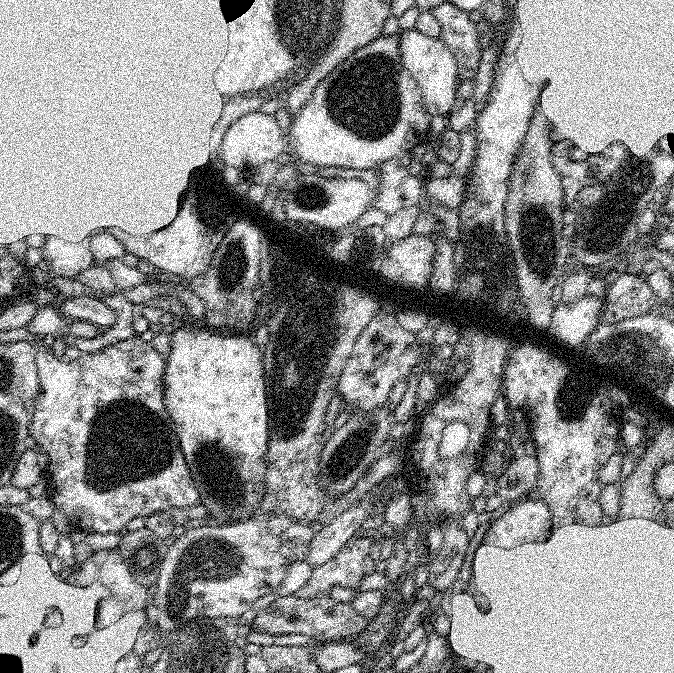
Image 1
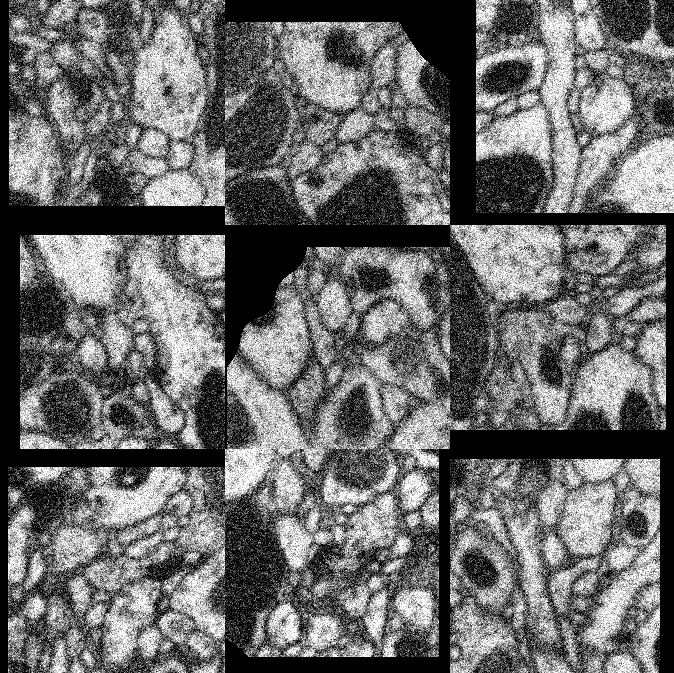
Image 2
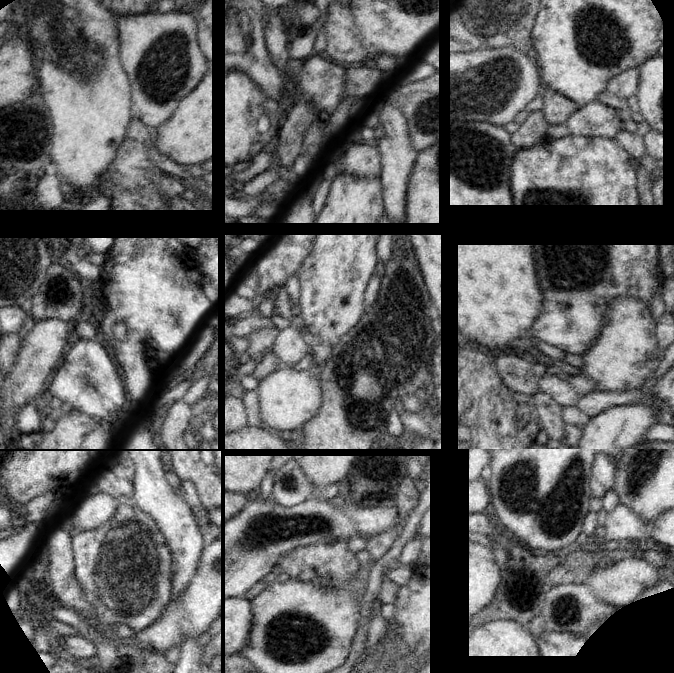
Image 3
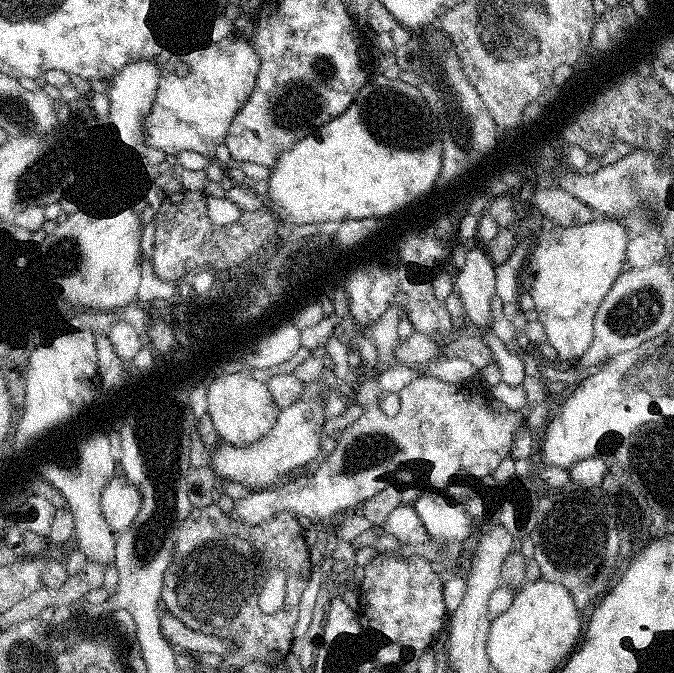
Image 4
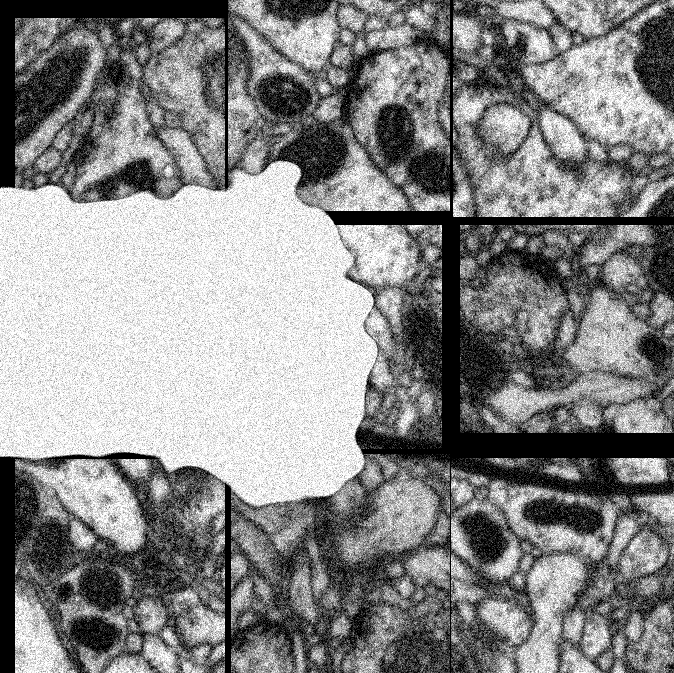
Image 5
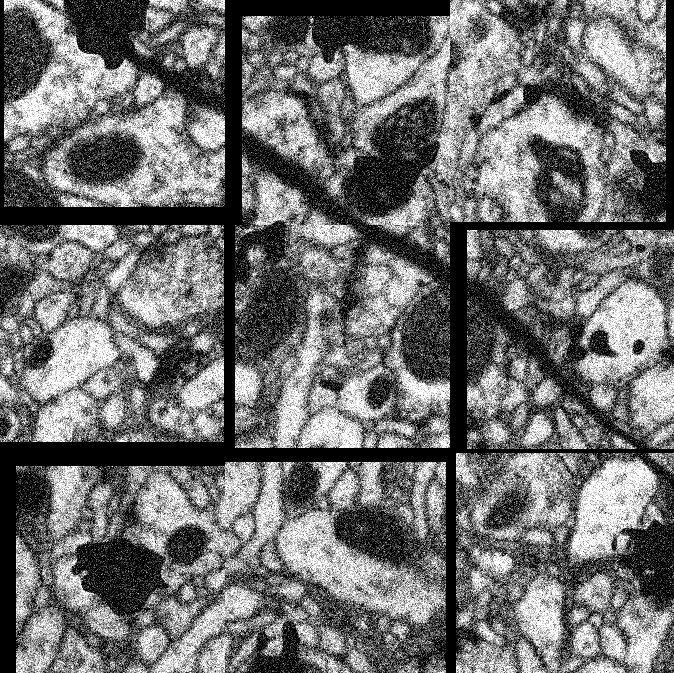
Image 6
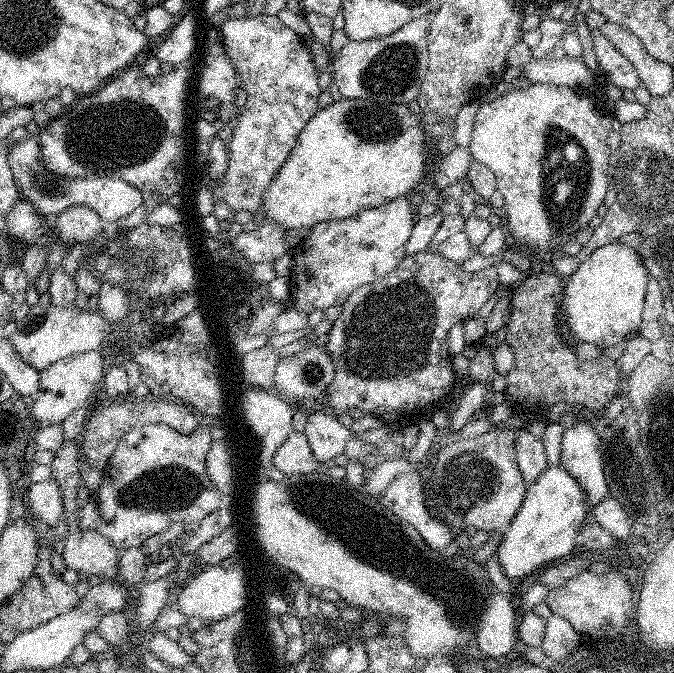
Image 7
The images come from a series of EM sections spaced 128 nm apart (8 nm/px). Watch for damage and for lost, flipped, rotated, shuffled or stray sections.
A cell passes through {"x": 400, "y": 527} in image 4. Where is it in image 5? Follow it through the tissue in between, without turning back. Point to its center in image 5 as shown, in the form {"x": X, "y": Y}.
{"x": 195, "y": 623}

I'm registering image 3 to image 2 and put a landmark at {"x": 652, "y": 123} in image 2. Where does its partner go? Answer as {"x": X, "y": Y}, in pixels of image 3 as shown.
{"x": 507, "y": 597}

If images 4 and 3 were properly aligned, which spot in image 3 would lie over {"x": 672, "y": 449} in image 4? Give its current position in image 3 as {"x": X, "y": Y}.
{"x": 23, "y": 109}

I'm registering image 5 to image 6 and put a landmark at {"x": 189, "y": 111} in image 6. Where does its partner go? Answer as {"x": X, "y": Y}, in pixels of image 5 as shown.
{"x": 511, "y": 144}

